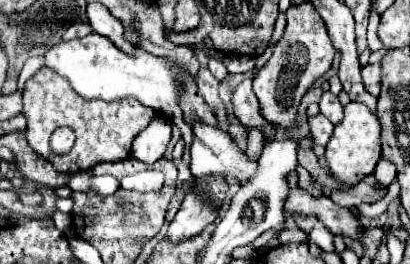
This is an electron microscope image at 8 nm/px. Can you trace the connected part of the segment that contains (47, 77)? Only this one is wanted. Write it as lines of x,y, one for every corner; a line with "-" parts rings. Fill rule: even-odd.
39,70
31,80
27,80
23,90
23,114
27,118
27,142
43,158
49,158
57,172
63,170
91,170
101,162
121,162
131,156
133,138
149,126
157,116
155,110
139,106
139,102
103,102
103,100
83,100
79,98
59,74
53,70
-
69,126
75,130
75,144
69,154
53,156
49,148
49,138
55,128

